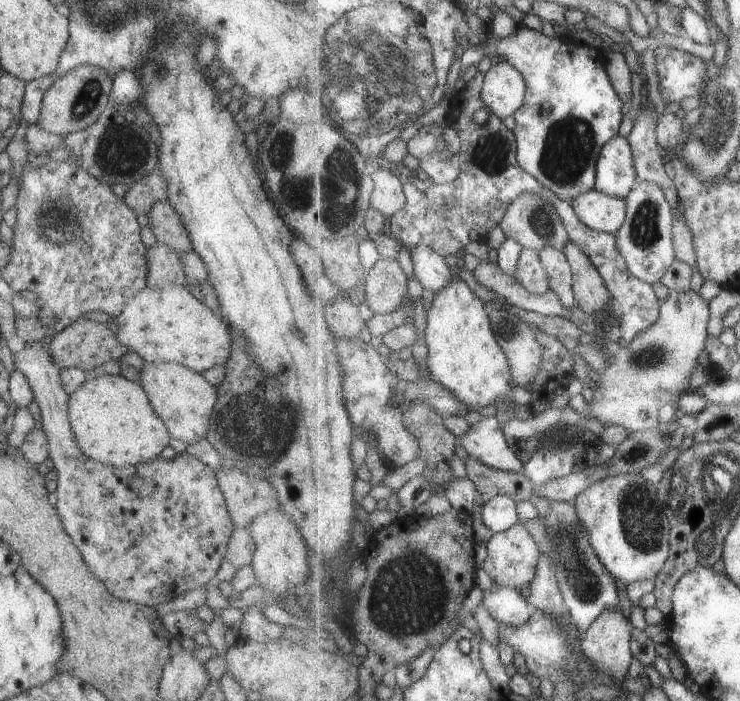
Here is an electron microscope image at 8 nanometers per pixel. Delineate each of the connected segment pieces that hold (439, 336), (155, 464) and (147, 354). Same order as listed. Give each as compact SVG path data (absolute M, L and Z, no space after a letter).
M458 276L435 296L424 330L431 380L445 386L469 409L477 412L491 405L500 407L500 399L505 396L515 405L529 405L532 394L516 384L508 357L493 333L490 313L485 312L485 302L479 300Z
M40 339L39 341L27 342L19 350L12 354L12 360L15 369L21 372L29 387L31 388L34 401L41 410L41 422L42 431L46 435L48 443L48 458L54 465L54 470L57 472L56 479L56 494L57 503L55 504L58 518L60 519L63 531L69 536L69 539L73 542L73 545L79 550L87 569L97 577L100 582L103 582L107 591L116 597L118 600L127 600L140 606L154 608L158 604L171 601L179 593L184 593L190 589L200 588L207 583L215 581L215 574L219 569L220 562L224 558L224 553L235 526L232 525L230 515L226 510L226 504L224 501L224 495L218 486L218 482L215 478L214 471L202 464L195 456L191 453L182 452L176 454L171 460L164 460L160 456L147 460L142 464L128 465L125 467L113 467L98 464L97 461L87 459L76 446L73 434L70 432L70 425L67 417L67 404L68 395L62 390L59 372L60 370L54 366L53 360L48 352L48 346L44 346L44 342Z
M146 285L115 317L118 344L137 353L145 363L170 361L201 373L216 364L224 364L230 354L230 335L225 324L180 285L152 288Z

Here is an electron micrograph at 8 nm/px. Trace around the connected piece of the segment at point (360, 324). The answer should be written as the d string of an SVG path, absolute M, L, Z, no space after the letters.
M348 298L327 304L325 316L329 328L339 337L357 338L361 329L367 328L367 321L361 318L358 306Z

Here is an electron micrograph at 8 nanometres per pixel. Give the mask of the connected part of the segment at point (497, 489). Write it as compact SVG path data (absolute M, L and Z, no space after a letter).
M469 456L464 465L467 479L475 484L475 504L478 506L483 506L497 495L509 496L517 503L530 502L536 492L532 481L521 472L509 473L493 469Z

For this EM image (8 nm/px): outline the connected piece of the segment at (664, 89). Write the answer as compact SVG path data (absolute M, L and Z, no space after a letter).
M673 48L655 50L660 94L666 103L679 103L687 96L699 96L709 82L701 58Z

